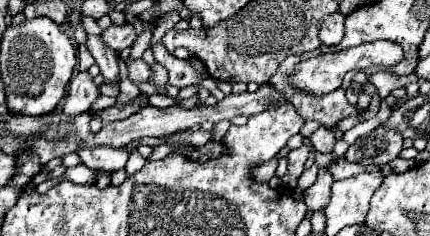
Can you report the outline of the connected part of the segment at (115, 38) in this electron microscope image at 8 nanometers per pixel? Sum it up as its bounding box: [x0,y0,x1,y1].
[101,24,137,52]

